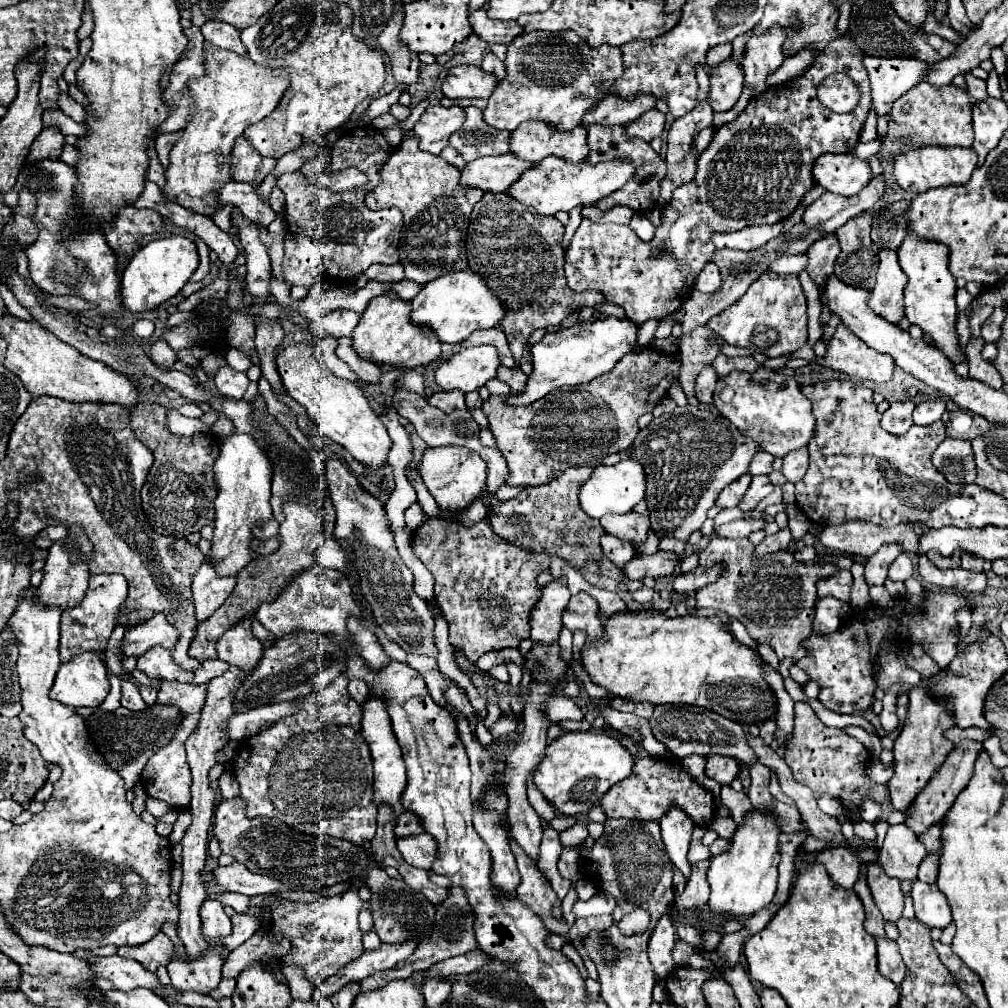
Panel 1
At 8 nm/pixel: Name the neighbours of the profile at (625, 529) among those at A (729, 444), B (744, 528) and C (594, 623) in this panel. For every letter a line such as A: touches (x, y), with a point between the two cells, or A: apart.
A: touches (649, 522)
B: apart
C: apart

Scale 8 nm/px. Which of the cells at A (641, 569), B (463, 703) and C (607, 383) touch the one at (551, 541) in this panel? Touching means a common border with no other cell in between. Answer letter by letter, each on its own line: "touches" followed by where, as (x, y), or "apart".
A: apart
B: apart
C: touches (558, 476)

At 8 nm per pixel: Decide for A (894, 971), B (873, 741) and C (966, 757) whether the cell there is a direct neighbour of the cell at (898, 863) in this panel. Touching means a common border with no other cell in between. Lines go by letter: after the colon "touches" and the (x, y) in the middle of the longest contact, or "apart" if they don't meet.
A: apart
B: apart
C: touches (910, 829)

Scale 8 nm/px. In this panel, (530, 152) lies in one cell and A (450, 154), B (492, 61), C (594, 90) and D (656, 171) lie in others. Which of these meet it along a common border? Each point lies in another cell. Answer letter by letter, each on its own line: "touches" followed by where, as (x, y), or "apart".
A: apart
B: apart
C: touches (544, 122)
D: touches (587, 145)

